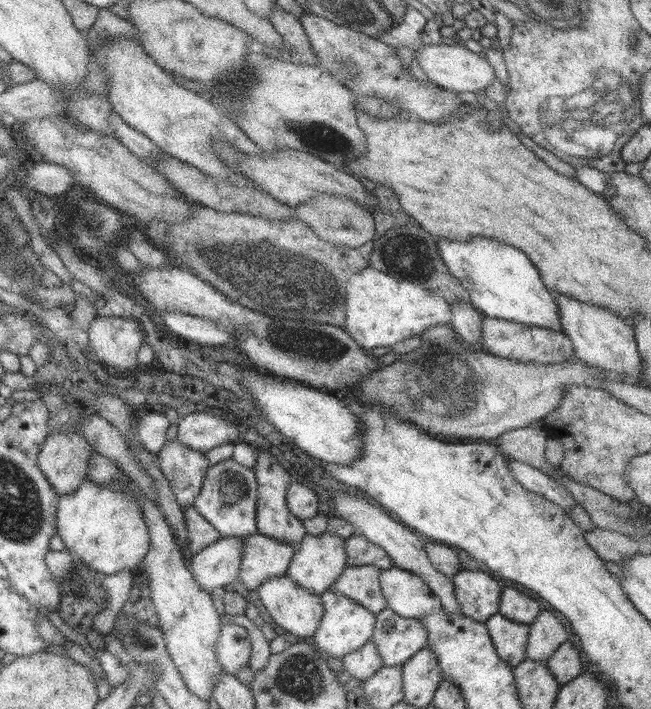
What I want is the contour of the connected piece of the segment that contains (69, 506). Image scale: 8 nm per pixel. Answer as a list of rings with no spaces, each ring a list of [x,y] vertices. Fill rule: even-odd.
[[[86,478],[76,492],[60,497],[56,518],[56,530],[66,545],[65,550],[76,554],[95,573],[135,573],[150,550],[151,536],[144,522],[142,508],[134,492],[124,488],[120,482],[102,486]]]

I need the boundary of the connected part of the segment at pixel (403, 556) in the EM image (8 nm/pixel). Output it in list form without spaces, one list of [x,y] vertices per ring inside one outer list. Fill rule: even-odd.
[[[351,490],[349,493],[329,491],[329,495],[332,496],[332,502],[330,502],[332,515],[344,518],[346,522],[350,522],[350,524],[354,526],[354,535],[364,536],[364,538],[368,538],[370,542],[383,548],[397,568],[409,570],[417,574],[430,587],[434,596],[439,598],[442,606],[444,606],[444,610],[452,613],[462,613],[460,604],[458,604],[458,600],[456,600],[456,594],[454,594],[456,590],[454,590],[453,579],[434,569],[434,566],[432,566],[428,559],[426,541],[420,540],[417,531],[397,521],[386,509],[382,510],[376,503],[372,503],[368,497],[367,499],[366,496],[358,497],[355,491]]]

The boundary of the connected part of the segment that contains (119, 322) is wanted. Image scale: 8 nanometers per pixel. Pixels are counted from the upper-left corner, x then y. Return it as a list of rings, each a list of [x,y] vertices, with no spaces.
[[[99,316],[89,329],[91,356],[118,370],[136,370],[137,357],[144,345],[144,331],[137,320]]]

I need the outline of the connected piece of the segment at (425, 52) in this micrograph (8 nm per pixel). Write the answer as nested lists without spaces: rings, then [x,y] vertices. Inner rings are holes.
[[[425,44],[418,50],[416,59],[430,82],[455,93],[485,91],[496,78],[494,67],[490,65],[488,59],[482,58],[482,53],[468,50],[465,45]]]

